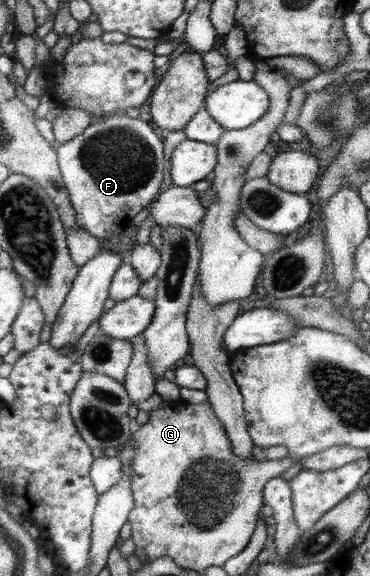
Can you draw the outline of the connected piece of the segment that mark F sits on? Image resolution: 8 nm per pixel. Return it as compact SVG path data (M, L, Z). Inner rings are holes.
M107 116L105 120L87 126L78 136L61 145L57 144L55 151L66 190L76 211L77 223L88 234L100 240L118 236L122 226L130 225L134 216L153 202L162 186L164 141L158 138L147 121L138 117Z

